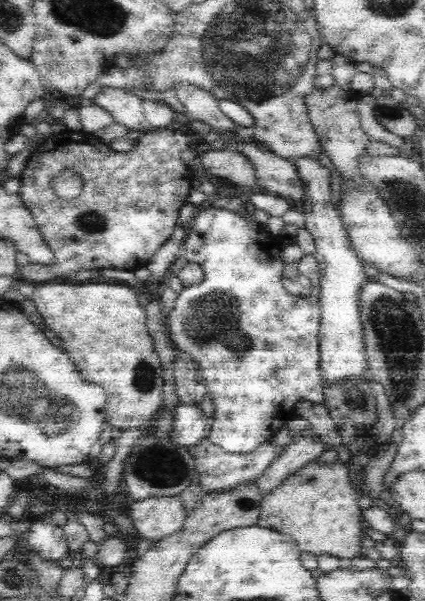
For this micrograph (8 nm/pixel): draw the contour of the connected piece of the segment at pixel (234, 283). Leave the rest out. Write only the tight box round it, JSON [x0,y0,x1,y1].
[167,200,325,454]

